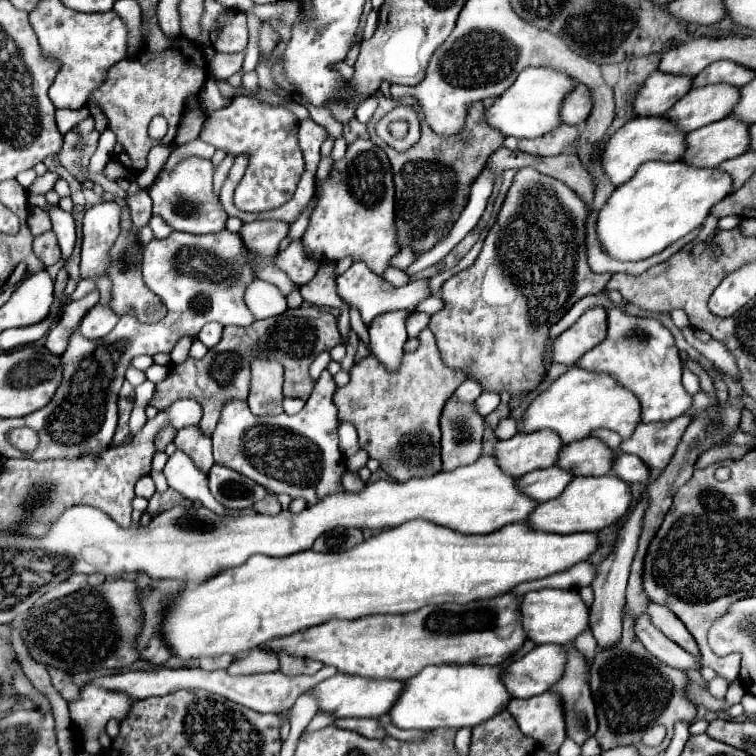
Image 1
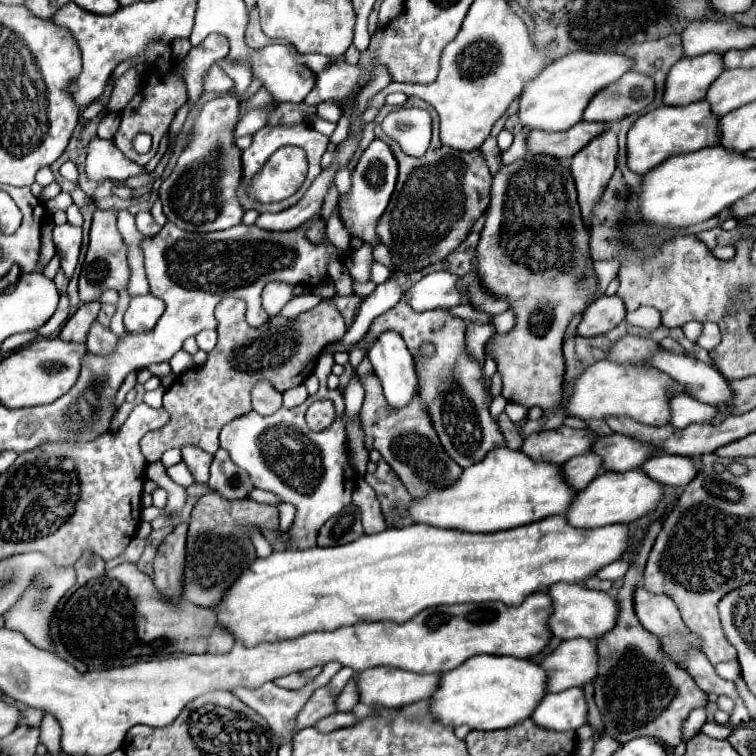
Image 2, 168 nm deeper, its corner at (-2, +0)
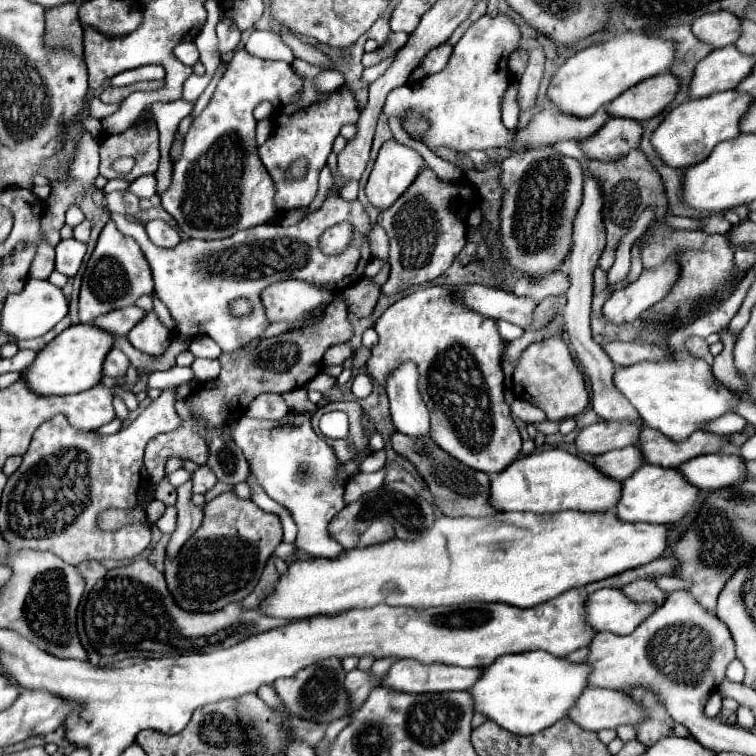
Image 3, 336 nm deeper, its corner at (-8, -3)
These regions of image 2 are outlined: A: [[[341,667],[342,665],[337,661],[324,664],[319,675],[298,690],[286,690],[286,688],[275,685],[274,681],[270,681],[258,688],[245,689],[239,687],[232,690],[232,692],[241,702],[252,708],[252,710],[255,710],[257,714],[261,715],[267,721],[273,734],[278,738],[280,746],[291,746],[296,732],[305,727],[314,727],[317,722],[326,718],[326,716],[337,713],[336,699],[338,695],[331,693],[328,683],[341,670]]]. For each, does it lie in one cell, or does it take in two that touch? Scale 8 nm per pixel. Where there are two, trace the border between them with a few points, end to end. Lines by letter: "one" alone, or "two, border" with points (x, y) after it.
A: two, border (327, 685), (319, 687), (306, 700), (296, 716), (293, 729), (295, 733)

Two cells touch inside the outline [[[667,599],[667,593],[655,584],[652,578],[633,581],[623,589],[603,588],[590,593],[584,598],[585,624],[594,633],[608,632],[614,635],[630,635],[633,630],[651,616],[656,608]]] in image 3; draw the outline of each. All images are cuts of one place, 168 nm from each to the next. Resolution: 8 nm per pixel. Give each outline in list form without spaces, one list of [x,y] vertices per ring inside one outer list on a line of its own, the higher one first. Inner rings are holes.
[[[652,578],[633,581],[620,590],[630,601],[637,604],[654,604],[658,607],[667,599],[667,593],[662,591]]]
[[[603,588],[585,596],[584,620],[594,633],[630,635],[656,608],[630,601],[620,589]]]

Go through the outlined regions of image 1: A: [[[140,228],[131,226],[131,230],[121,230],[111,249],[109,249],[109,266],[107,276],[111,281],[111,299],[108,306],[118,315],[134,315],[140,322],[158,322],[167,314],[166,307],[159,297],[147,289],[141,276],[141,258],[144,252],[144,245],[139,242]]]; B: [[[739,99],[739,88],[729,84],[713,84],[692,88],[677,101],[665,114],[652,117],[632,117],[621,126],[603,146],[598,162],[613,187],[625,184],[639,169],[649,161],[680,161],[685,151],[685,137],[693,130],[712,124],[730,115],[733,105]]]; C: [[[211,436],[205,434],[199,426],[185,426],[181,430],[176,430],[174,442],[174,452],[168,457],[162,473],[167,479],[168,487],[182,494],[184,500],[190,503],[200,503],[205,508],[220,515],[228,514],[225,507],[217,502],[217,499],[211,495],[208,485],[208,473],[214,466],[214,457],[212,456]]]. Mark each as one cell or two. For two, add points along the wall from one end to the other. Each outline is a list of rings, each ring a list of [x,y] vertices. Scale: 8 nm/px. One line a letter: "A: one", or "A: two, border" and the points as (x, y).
A: one
B: two, border (661, 117), (668, 118), (685, 135)
C: two, border (175, 448), (180, 449), (198, 469), (204, 470), (207, 473)

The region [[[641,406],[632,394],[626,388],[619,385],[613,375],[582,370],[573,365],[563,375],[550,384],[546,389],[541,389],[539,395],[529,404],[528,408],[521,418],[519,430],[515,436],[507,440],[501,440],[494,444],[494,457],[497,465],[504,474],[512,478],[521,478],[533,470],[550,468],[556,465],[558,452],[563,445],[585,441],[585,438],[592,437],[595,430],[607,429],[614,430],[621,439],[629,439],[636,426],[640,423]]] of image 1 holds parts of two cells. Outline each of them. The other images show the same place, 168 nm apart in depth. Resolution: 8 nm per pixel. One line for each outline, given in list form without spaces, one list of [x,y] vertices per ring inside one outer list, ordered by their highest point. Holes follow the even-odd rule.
[[[573,365],[563,375],[550,384],[546,389],[541,389],[539,395],[529,404],[528,408],[521,418],[519,430],[521,433],[540,432],[540,430],[549,430],[557,434],[564,445],[585,441],[585,438],[592,437],[595,430],[607,429],[614,430],[621,439],[629,439],[636,426],[640,423],[641,406],[632,394],[626,388],[619,385],[613,375],[582,370],[580,367]]]
[[[549,430],[521,433],[494,444],[494,457],[504,474],[521,478],[533,470],[556,465],[558,452],[564,445],[557,434]]]

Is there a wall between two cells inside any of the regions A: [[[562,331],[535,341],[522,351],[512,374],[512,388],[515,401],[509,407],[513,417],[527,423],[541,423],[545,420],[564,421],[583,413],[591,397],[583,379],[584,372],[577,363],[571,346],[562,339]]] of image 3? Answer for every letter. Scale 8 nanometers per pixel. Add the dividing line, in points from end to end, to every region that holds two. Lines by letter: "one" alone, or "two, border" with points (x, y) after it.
A: two, border (516, 399), (526, 400), (537, 406), (546, 414), (546, 419)

